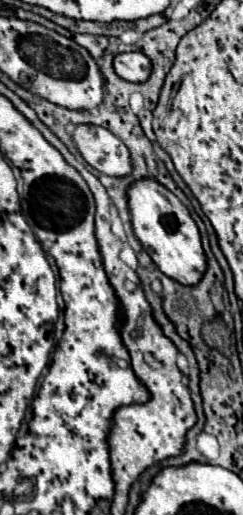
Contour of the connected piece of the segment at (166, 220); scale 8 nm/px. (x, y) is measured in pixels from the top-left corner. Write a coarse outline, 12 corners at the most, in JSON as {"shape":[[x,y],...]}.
{"shape":[[160,182],[126,190],[134,236],[180,284],[206,272],[188,208]]}

